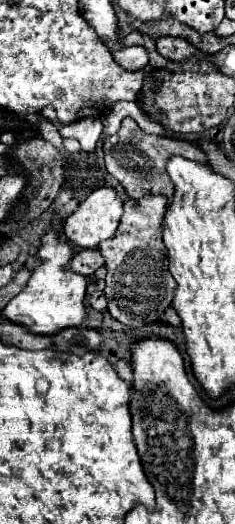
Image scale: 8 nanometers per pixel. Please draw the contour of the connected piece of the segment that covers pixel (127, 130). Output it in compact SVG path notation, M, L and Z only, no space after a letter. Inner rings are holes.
M126 117L122 121L122 127L118 133L114 133L106 143L104 143L104 161L106 161L106 169L110 175L114 175L120 185L126 189L126 193L130 197L140 199L144 193L162 193L168 199L172 199L172 181L166 175L164 163L168 157L172 155L184 155L188 159L194 161L206 161L206 153L200 151L198 147L180 141L180 139L172 139L172 137L164 137L164 135L148 135L146 131L142 131L138 127L138 123L132 117Z

